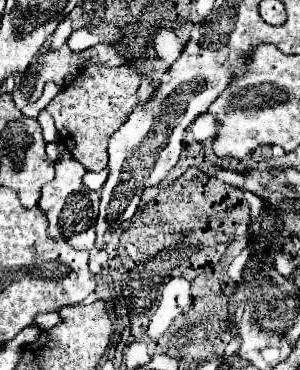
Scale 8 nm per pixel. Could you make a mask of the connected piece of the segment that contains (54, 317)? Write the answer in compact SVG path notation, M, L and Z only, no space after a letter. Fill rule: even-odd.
M49 312L41 315L37 315L37 317L34 320L34 325L41 328L41 330L49 330L59 324L61 321L59 314L54 312Z

